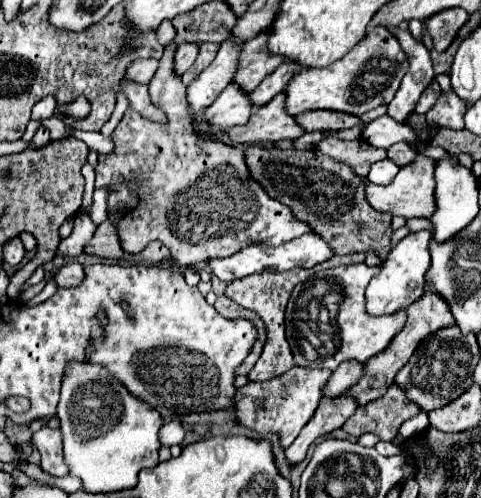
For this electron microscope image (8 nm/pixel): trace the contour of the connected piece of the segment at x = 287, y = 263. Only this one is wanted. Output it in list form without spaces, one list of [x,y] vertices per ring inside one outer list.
[[[306,233],[302,237],[296,237],[288,243],[282,243],[280,247],[268,247],[268,245],[252,245],[252,247],[244,247],[240,249],[238,253],[234,253],[232,257],[224,257],[224,259],[210,259],[210,269],[212,273],[230,283],[234,279],[240,279],[240,277],[246,277],[246,275],[252,275],[252,273],[260,273],[260,271],[266,271],[266,269],[294,269],[294,267],[314,267],[326,259],[330,259],[334,253],[332,253],[332,247],[328,247],[328,243],[324,239],[320,239],[318,235],[312,233]]]

